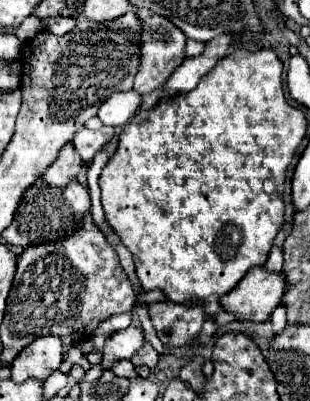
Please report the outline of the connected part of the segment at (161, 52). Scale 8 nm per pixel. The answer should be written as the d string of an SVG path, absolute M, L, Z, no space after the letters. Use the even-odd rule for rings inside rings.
M151 16L149 20L143 22L143 34L141 34L141 70L135 76L135 90L137 94L145 96L163 86L169 78L169 74L185 60L185 34L173 26L167 18L161 16Z

